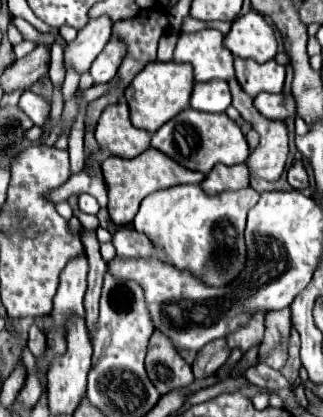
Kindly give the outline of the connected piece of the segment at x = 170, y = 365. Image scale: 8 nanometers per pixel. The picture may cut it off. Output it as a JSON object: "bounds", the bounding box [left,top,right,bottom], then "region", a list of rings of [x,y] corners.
{"bounds":[146,332,194,394],"region":[[[158,332],[152,334],[148,344],[146,372],[160,394],[166,394],[174,388],[184,388],[194,380],[190,364],[186,364],[174,346],[170,346],[170,340]]]}

